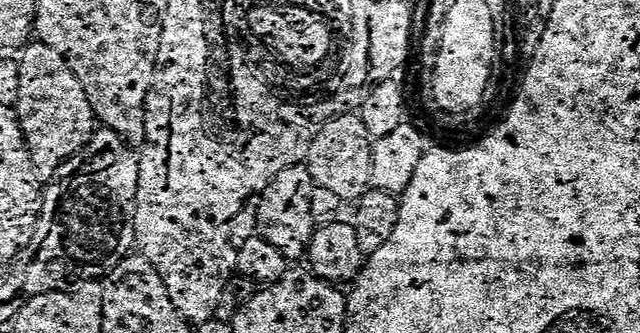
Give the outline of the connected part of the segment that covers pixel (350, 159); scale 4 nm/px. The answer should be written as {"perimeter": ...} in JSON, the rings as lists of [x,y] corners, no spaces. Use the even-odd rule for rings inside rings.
{"perimeter":[[[346,115],[343,117],[330,117],[326,120],[325,125],[319,131],[319,135],[311,138],[309,143],[309,156],[307,164],[309,174],[313,180],[314,186],[319,189],[326,189],[330,198],[341,201],[350,201],[356,203],[361,200],[361,196],[371,188],[373,179],[373,144],[374,138],[371,136],[370,126],[364,125],[357,115]]]}

